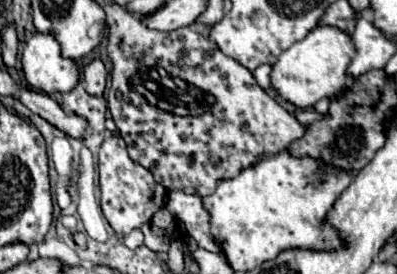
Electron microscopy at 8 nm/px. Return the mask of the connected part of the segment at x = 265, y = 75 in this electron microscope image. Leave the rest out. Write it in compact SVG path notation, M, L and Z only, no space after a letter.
M261 65L253 77L257 79L257 83L263 87L263 89L271 89L271 67L269 65Z

